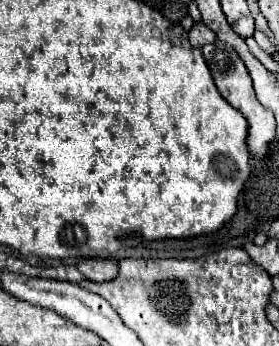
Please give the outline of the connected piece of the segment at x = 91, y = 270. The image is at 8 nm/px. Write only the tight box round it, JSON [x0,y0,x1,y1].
[77,259,119,283]

